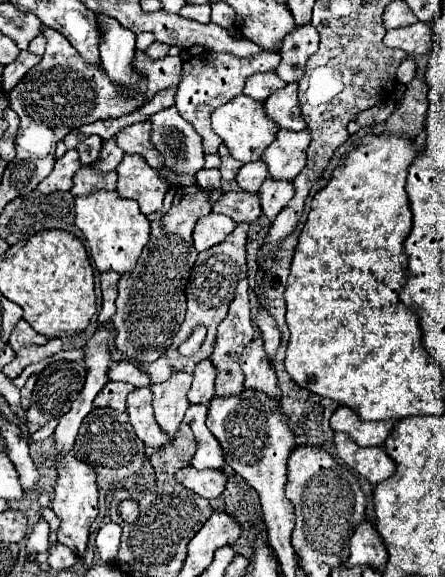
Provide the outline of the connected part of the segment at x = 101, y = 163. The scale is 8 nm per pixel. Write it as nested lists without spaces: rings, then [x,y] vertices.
[[[106,140],[104,142],[104,146],[102,146],[102,156],[92,164],[94,168],[98,168],[98,170],[104,170],[104,172],[110,172],[110,170],[116,170],[116,166],[120,164],[120,160],[122,160],[122,156],[124,156],[124,152],[114,144],[116,140]]]

